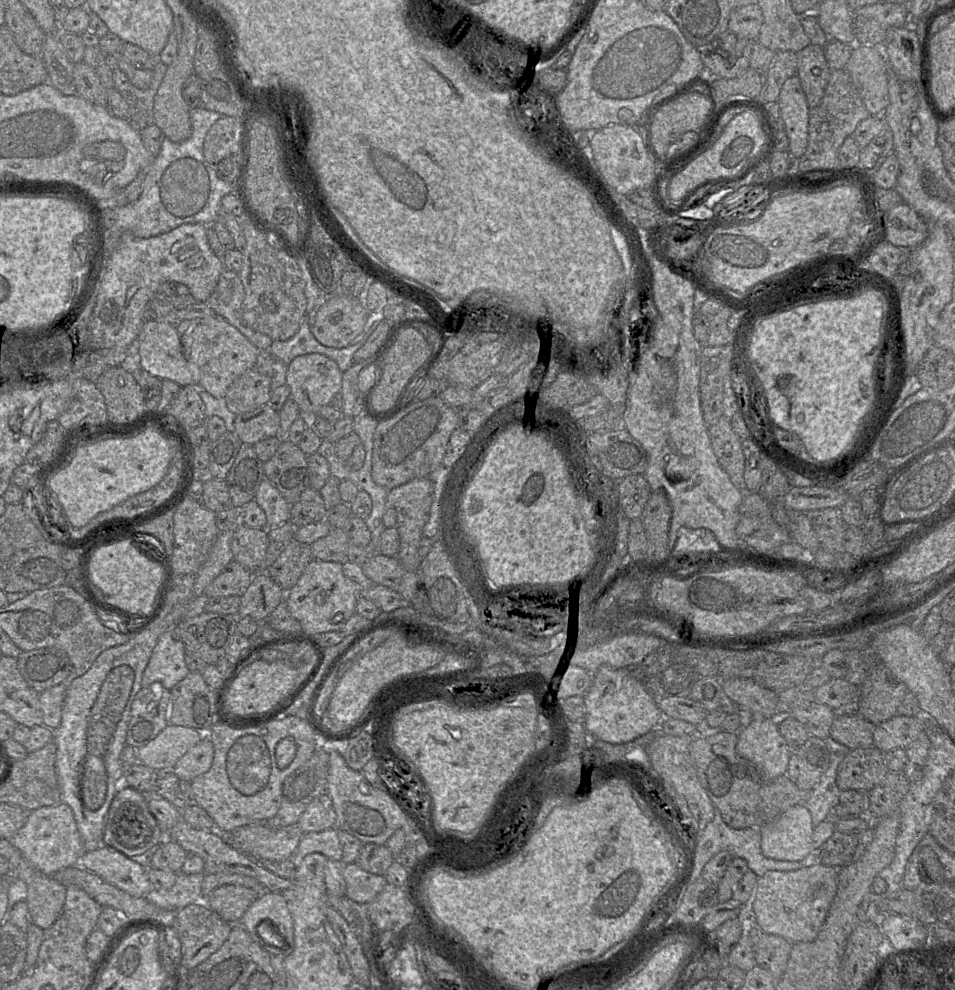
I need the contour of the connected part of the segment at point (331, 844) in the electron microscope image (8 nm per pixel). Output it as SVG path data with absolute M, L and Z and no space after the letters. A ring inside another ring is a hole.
M333 827L320 832L303 833L293 857L289 859L300 862L311 853L321 853L327 859L341 860L342 848L338 838L338 829Z

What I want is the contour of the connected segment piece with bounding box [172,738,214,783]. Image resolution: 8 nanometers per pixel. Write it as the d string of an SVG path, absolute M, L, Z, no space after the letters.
M203 738L177 761L172 771L182 782L190 783L211 768L213 759L214 746L210 739Z

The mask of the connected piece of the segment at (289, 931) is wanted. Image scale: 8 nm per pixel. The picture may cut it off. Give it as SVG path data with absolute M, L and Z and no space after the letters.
M262 891L238 923L260 947L268 952L273 951L273 947L257 935L257 925L262 921L271 921L277 926L278 932L283 937L283 944L286 941L292 952L294 949L294 923L287 900L283 895L272 891Z

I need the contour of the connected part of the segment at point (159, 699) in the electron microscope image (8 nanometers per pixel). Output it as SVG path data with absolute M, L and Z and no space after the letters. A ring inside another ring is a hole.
M154 682L136 694L130 711L126 744L140 748L153 740L168 724L171 691Z

